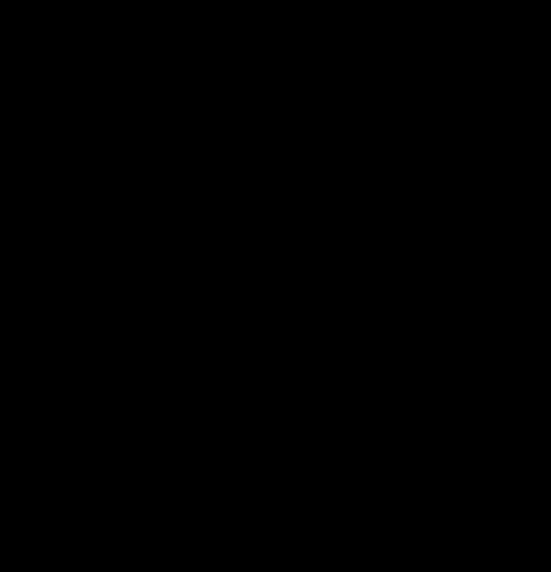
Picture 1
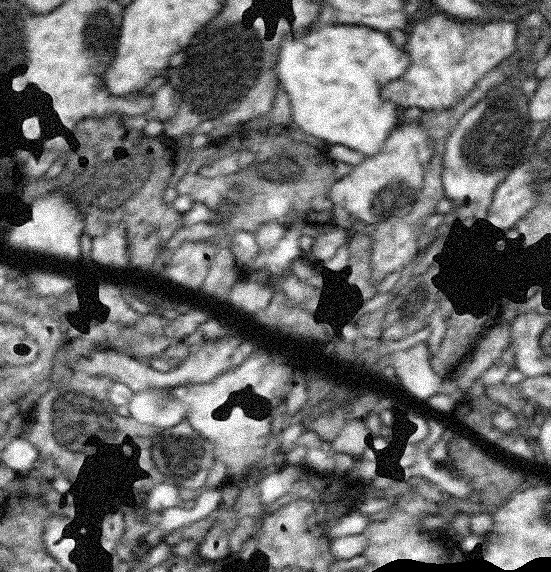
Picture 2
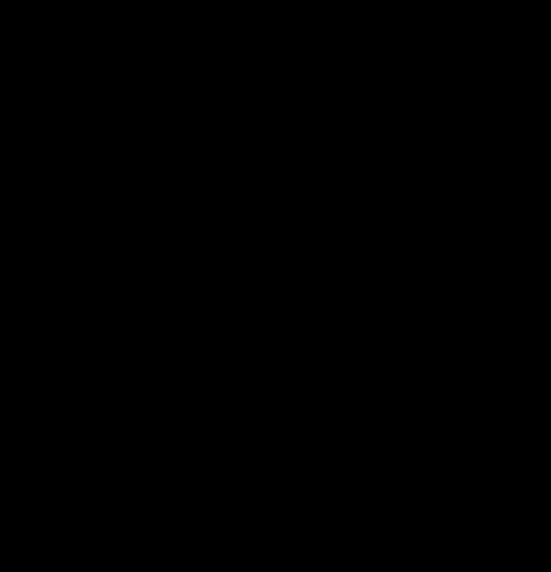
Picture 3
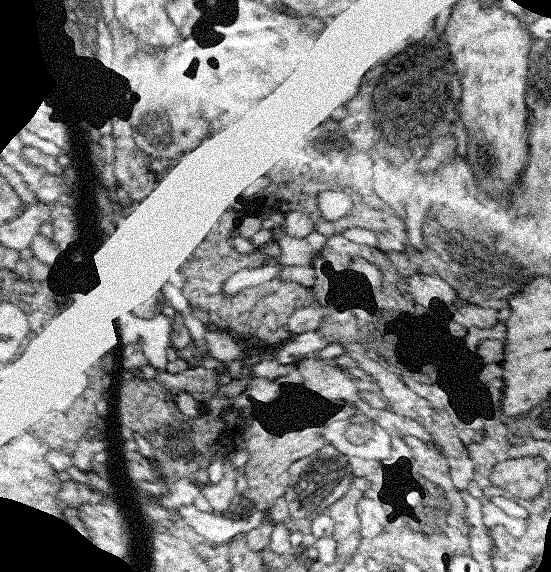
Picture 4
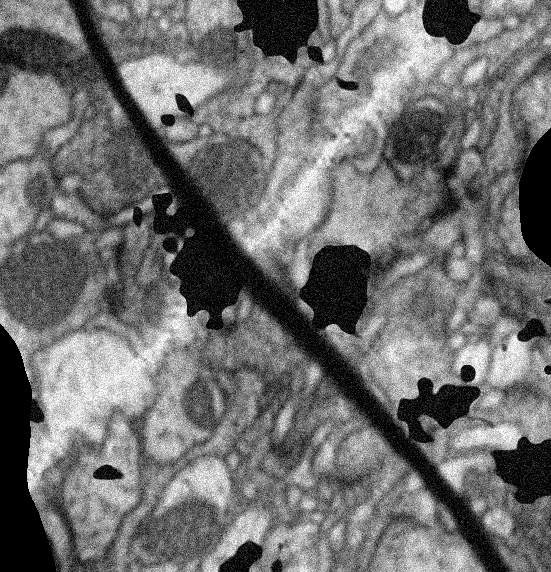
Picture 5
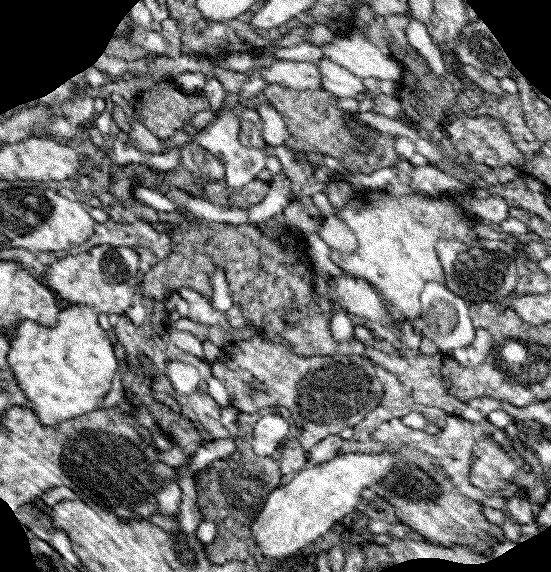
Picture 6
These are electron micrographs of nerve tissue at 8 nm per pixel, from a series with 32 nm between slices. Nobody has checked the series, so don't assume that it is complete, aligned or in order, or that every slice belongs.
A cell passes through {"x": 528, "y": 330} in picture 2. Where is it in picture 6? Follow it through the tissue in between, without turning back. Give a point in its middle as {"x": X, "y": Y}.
{"x": 140, "y": 11}

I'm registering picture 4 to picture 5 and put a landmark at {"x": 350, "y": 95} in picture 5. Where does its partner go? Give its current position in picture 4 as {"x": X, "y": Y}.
{"x": 420, "y": 470}

